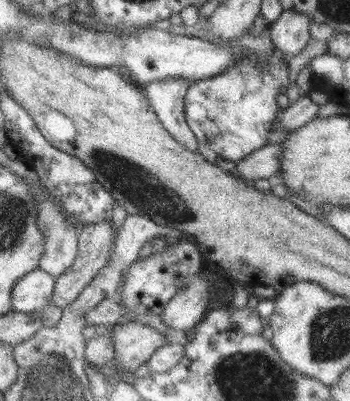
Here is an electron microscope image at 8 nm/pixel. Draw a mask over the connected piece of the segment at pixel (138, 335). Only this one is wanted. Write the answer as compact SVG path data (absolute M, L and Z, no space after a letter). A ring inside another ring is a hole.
M134 321L114 324L109 339L115 353L111 361L125 371L140 367L157 347L165 343L165 337L158 330Z

